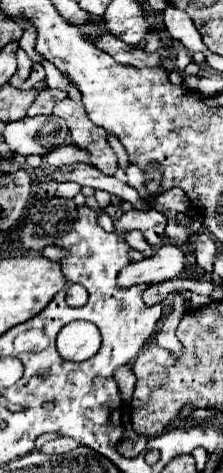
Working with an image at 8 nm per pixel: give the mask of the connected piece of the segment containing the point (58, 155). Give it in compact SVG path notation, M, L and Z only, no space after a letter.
M63 144L63 146L51 150L46 155L46 161L56 168L69 166L69 164L75 164L75 162L85 162L85 160L87 160L87 152L79 150L73 144Z

